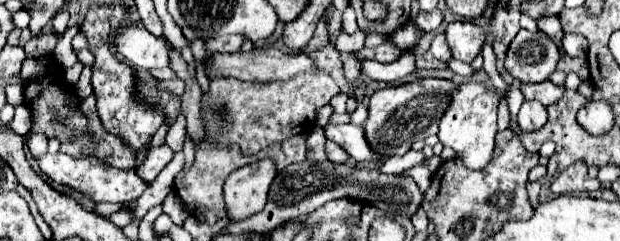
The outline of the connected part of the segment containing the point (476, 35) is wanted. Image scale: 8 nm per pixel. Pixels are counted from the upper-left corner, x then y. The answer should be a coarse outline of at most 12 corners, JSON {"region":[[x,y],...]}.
{"region":[[468,20],[446,28],[454,58],[470,64],[486,32]]}

